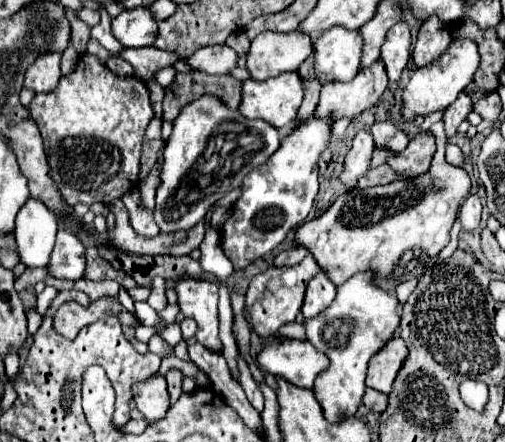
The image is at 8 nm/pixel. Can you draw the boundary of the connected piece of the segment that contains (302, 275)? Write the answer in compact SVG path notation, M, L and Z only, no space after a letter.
M308 253L304 257L304 261L294 267L268 267L264 273L254 275L250 279L250 287L246 291L246 305L250 307L254 331L260 333L260 337L268 337L268 335L276 333L282 325L296 321L302 301L304 301L306 285L318 273L324 273L324 269L314 261L312 253Z

